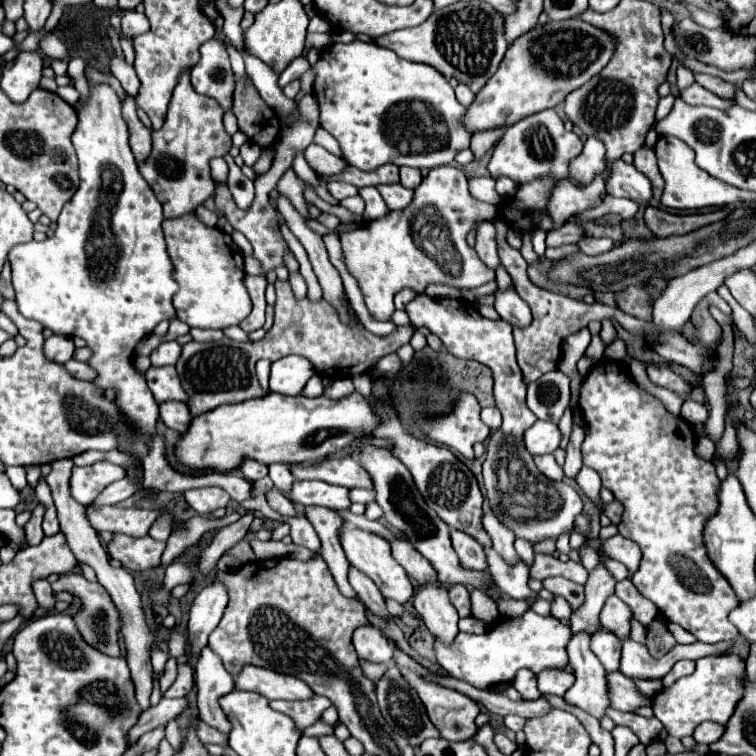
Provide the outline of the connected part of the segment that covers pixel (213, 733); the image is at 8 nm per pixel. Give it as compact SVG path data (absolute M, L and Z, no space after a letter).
M199 723L197 735L199 735L199 739L201 739L205 745L207 745L207 743L215 743L215 745L223 745L223 747L227 745L227 735L223 735L221 731L209 727L207 723Z

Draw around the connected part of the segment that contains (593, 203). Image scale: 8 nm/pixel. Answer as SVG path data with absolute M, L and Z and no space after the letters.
M601 173L595 177L593 183L585 187L577 187L569 179L561 179L553 189L553 195L547 205L547 211L553 219L553 229L561 227L575 215L597 207L603 201L603 193L605 193L605 181Z

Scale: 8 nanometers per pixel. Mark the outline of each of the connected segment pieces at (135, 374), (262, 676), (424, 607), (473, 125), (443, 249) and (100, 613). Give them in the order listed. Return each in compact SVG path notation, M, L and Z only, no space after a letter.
M89 85L89 97L79 107L79 123L71 139L79 157L81 185L71 201L65 203L55 235L49 241L31 241L11 249L9 261L13 271L15 301L23 317L43 323L43 327L51 329L53 333L85 339L87 347L93 351L87 363L97 371L97 379L93 381L95 387L101 387L101 391L115 389L115 403L121 415L125 415L133 427L133 435L129 435L129 439L121 439L121 451L135 461L133 469L125 469L127 477L141 483L143 475L139 469L139 459L145 455L145 451L149 451L149 439L155 435L159 405L145 383L145 375L139 373L133 365L133 349L143 337L153 333L157 323L175 317L171 299L177 291L177 283L171 277L173 267L165 251L165 239L161 231L161 203L137 171L137 163L129 147L129 129L121 113L121 101L111 85Z
M243 667L235 675L235 687L243 691L255 691L267 699L309 699L313 691L293 675L281 675L263 667Z
M421 587L419 593L413 597L413 605L437 641L445 645L453 643L453 639L459 633L459 615L455 607L449 603L445 587Z
M581 19L549 21L547 25L533 27L533 31L527 31L525 35L521 35L521 39L513 41L513 45L507 49L505 59L501 61L497 73L489 79L489 83L485 83L485 87L475 95L475 101L467 107L463 115L463 127L471 135L475 135L477 131L489 131L489 127L511 127L517 121L537 111L555 107L565 99L567 93L571 93L573 89L579 89L583 83L587 83L593 75L597 75L609 63L613 55L613 47L615 43L605 31Z
M443 165L443 167L431 169L427 177L423 177L421 185L415 189L413 203L405 211L391 211L387 217L371 221L355 231L339 233L343 263L347 265L349 273L357 279L371 317L377 321L391 321L391 315L395 311L395 307L391 307L393 295L405 287L423 291L427 285L443 283L457 289L477 289L493 281L495 273L489 267L485 267L477 257L475 249L467 245L467 233L475 219L484 217L492 220L497 212L497 207L471 197L467 189L467 177L463 171L451 165Z
M67 573L61 575L55 583L53 583L53 591L69 591L75 597L79 597L81 601L81 613L85 613L85 625L77 625L81 637L85 639L85 643L89 643L91 647L95 647L97 651L109 655L109 657L119 657L119 635L121 635L121 615L115 607L115 603L111 601L111 595L105 591L105 587L101 587L99 583L91 583L87 581L83 575L79 573Z

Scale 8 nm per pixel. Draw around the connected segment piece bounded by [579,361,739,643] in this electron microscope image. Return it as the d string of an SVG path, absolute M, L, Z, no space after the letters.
M601 361L585 377L579 399L579 409L589 429L581 445L583 465L595 469L603 481L603 487L607 487L625 507L623 521L617 525L619 533L639 543L643 553L639 569L631 577L637 591L653 601L667 621L691 631L697 641L729 641L739 635L737 627L733 627L733 623L727 619L729 611L737 607L739 599L725 577L719 575L705 555L701 537L707 517L717 509L715 493L719 489L719 477L715 475L715 465L699 459L693 453L697 433L689 423L685 423L685 419L669 415L663 403L645 389L641 389L643 395L635 395L631 387L637 387L637 383L619 361Z

